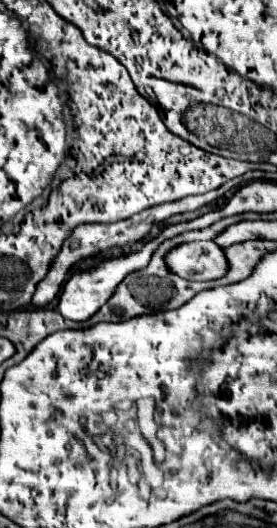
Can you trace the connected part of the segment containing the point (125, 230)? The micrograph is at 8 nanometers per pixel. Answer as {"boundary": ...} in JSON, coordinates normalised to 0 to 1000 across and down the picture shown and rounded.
{"boundary":[[[838,339],[838,343],[823,343],[816,350],[801,350],[801,354],[780,358],[780,362],[758,362],[758,366],[736,366],[736,369],[686,369],[686,373],[664,373],[664,377],[643,377],[643,381],[621,381],[621,384],[556,388],[556,392],[505,400],[498,407],[477,407],[469,415],[448,415],[448,419],[426,419],[426,422],[404,422],[404,426],[397,426],[397,422],[383,422],[383,426],[368,426],[368,422],[332,422],[332,426],[289,426],[289,430],[274,430],[274,438],[260,438],[260,445],[231,456],[231,468],[217,472],[217,483],[209,483],[202,498],[188,498],[173,521],[137,536],[130,555],[123,555],[123,563],[116,563],[116,578],[123,578],[123,581],[166,581],[166,578],[209,559],[224,536],[245,528],[245,513],[260,509],[260,502],[274,502],[274,498],[289,498],[289,494],[303,494],[303,491],[354,487],[354,483],[368,483],[375,475],[412,472],[412,468],[484,464],[484,460],[513,456],[513,453],[549,438],[549,430],[556,430],[556,426],[578,426],[592,415],[606,415],[606,411],[621,411],[621,407],[643,407],[643,403],[664,403],[664,400],[708,400],[708,396],[722,396],[722,392],[736,392],[736,388],[780,381],[780,377],[801,373],[823,358],[866,350],[874,343],[881,343],[881,339]]]}

